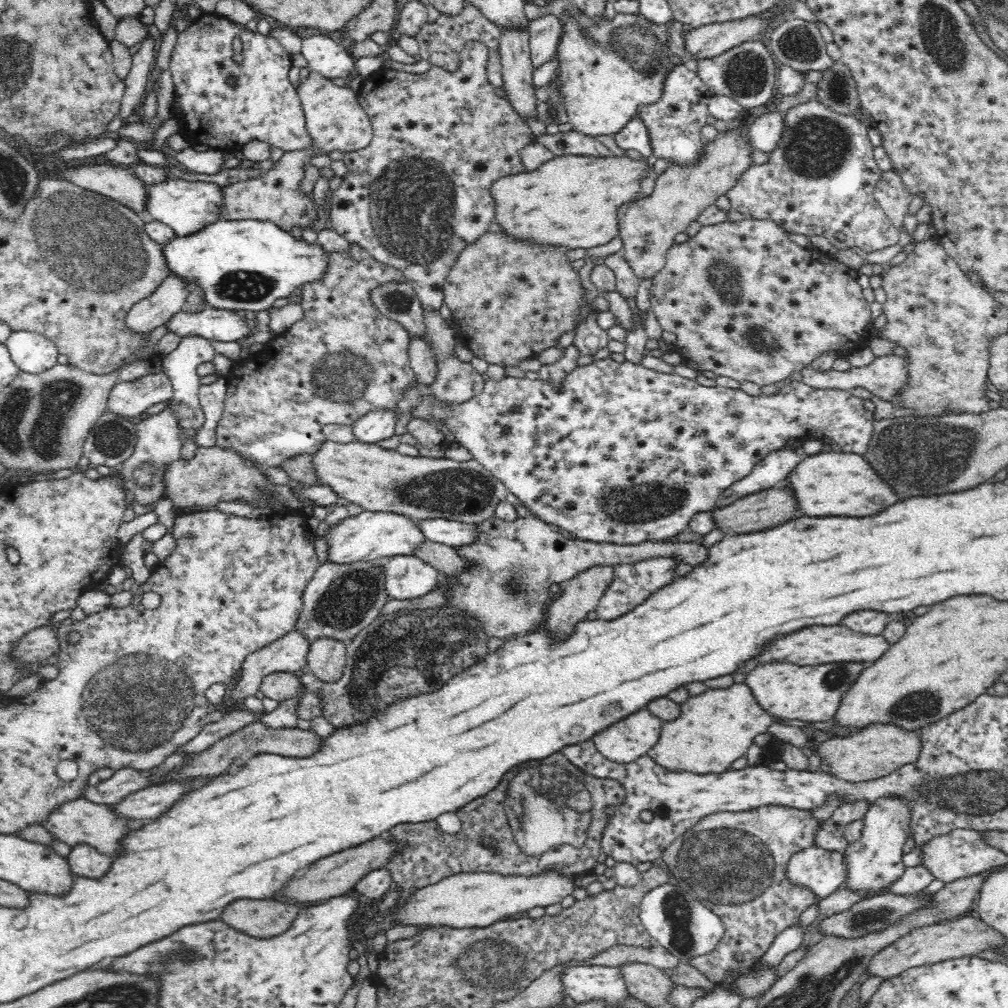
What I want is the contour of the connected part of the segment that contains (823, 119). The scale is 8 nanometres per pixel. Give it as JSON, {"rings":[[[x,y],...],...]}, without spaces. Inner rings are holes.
{"rings":[[[812,98],[811,101],[806,102],[806,104],[800,104],[790,108],[790,110],[786,112],[786,134],[784,134],[784,140],[780,146],[776,147],[770,153],[770,161],[762,166],[754,165],[744,176],[742,176],[742,180],[738,180],[738,182],[727,192],[726,196],[730,201],[731,208],[748,217],[754,217],[756,219],[771,218],[774,222],[780,224],[782,228],[786,229],[788,233],[804,235],[809,238],[812,236],[822,236],[842,251],[858,247],[862,252],[870,254],[871,252],[876,252],[876,250],[898,246],[900,231],[898,228],[894,227],[894,224],[890,221],[888,215],[884,213],[884,210],[878,205],[878,202],[872,195],[874,186],[876,186],[876,182],[880,180],[883,171],[876,165],[873,156],[874,146],[872,146],[872,142],[870,142],[870,138],[868,138],[868,130],[869,128],[865,126],[863,122],[857,120],[857,118],[842,114],[838,115],[836,112],[831,112],[826,106],[819,104],[815,98]],[[839,233],[842,233],[846,238],[842,241],[839,240],[839,238],[837,238]]]}

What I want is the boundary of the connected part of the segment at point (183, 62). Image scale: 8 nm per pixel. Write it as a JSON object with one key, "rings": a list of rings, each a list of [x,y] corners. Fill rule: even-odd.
{"rings":[[[201,14],[187,31],[179,34],[169,64],[175,86],[174,110],[175,114],[180,116],[187,138],[208,148],[222,151],[240,149],[252,140],[262,140],[284,152],[308,149],[315,151],[316,143],[312,141],[306,129],[306,118],[300,97],[295,85],[288,79],[288,71],[292,68],[291,57],[278,39],[269,34],[240,29],[234,21],[218,14]],[[233,41],[242,42],[241,62],[234,60]],[[234,75],[238,76],[237,82],[235,85],[228,84],[228,76]]]}

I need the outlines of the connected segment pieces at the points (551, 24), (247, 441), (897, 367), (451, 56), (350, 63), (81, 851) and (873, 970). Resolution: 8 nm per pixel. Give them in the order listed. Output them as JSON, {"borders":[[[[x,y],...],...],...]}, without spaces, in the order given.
{"borders":[[[[553,14],[529,21],[529,49],[533,67],[542,66],[557,54],[563,33],[564,19]]],[[[331,252],[328,257],[327,275],[317,283],[305,284],[302,287],[301,306],[303,317],[297,320],[285,333],[274,337],[266,343],[261,351],[249,356],[246,360],[235,363],[232,370],[225,372],[227,380],[227,395],[224,402],[224,410],[216,429],[217,445],[223,449],[236,451],[240,457],[248,459],[258,466],[276,467],[281,466],[295,456],[313,455],[320,450],[320,447],[327,441],[322,432],[322,426],[327,424],[339,424],[352,426],[361,416],[382,408],[395,408],[396,403],[403,397],[403,394],[412,387],[418,386],[418,382],[411,368],[409,346],[412,335],[396,320],[392,320],[373,305],[370,293],[386,283],[408,283],[404,272],[397,268],[378,262],[372,256],[366,256],[356,260],[348,253]]],[[[894,353],[876,357],[876,360],[868,366],[862,368],[852,367],[850,372],[817,372],[813,368],[806,367],[802,370],[802,382],[816,389],[838,389],[842,391],[850,391],[851,388],[866,388],[872,395],[890,402],[895,408],[901,407],[899,402],[899,394],[907,387],[907,382],[910,380],[910,371],[908,371],[907,360],[905,357],[895,355]]],[[[466,3],[463,11],[458,16],[446,17],[440,15],[436,22],[422,26],[415,34],[415,39],[419,45],[420,56],[424,60],[431,62],[433,66],[438,66],[446,70],[458,68],[461,58],[461,50],[465,47],[466,42],[476,41],[488,47],[488,62],[486,64],[486,77],[495,87],[503,86],[501,54],[499,51],[500,37],[503,30],[494,25],[491,20],[486,19],[484,15],[474,7]]],[[[315,35],[301,40],[301,53],[308,60],[309,69],[322,75],[324,78],[333,80],[335,78],[347,78],[354,70],[356,57],[350,49],[344,48],[328,35]]],[[[77,844],[67,859],[75,876],[101,879],[110,870],[114,858],[97,852],[90,845]]],[[[967,913],[954,920],[944,920],[933,925],[912,929],[908,934],[872,956],[872,960],[866,966],[866,975],[885,981],[906,972],[909,968],[970,957],[990,946],[1002,946],[1006,940],[1007,938],[1002,933],[990,929],[982,920],[977,920],[972,914]]]]}

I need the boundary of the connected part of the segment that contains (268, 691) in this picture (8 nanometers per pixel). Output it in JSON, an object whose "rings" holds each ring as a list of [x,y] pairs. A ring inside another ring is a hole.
{"rings":[[[273,672],[262,679],[259,690],[264,694],[267,704],[272,706],[302,696],[304,686],[300,677],[294,673]]]}

